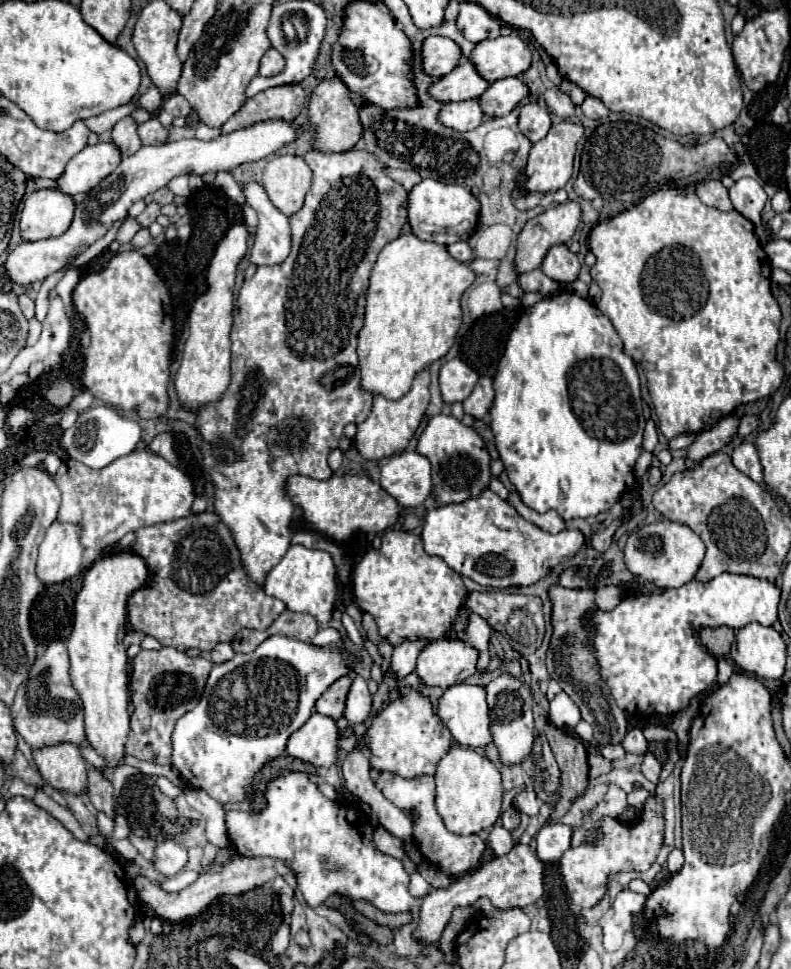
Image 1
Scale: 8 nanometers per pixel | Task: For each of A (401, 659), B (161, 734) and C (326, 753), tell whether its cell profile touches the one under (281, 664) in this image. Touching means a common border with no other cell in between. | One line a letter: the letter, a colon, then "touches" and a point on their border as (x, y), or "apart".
A: apart
B: touches (186, 713)
C: touches (296, 729)

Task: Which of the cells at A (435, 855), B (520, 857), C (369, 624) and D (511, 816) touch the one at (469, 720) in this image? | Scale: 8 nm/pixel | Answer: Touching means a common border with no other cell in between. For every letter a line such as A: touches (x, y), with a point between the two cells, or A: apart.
A: apart
B: apart
C: apart
D: apart

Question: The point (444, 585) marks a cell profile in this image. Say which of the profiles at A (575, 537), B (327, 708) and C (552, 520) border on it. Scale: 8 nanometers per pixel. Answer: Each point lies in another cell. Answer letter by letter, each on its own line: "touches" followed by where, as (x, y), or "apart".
A: touches (437, 555)
B: apart
C: apart

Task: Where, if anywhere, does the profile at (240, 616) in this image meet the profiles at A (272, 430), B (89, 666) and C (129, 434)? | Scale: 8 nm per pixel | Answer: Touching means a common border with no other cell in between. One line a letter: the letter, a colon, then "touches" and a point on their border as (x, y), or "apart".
A: touches (238, 551)
B: touches (139, 587)
C: apart

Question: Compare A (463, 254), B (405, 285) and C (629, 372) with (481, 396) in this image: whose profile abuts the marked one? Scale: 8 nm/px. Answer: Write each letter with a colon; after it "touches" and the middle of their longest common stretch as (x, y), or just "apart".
A: apart
B: apart
C: touches (494, 395)

